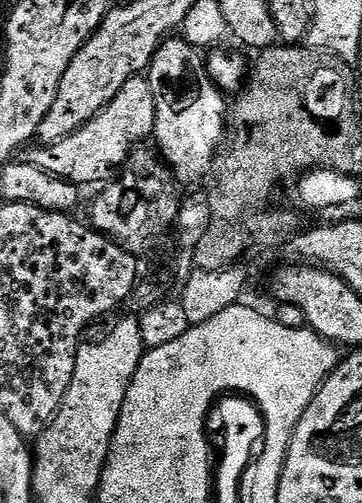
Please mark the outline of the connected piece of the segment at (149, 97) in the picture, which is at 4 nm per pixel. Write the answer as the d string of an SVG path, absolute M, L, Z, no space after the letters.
M133 77L122 85L114 101L110 101L110 105L106 105L85 127L57 143L36 145L30 162L48 174L77 185L103 184L123 168L128 156L143 144L140 143L143 139L153 138L155 130L156 95L150 89L147 78Z

